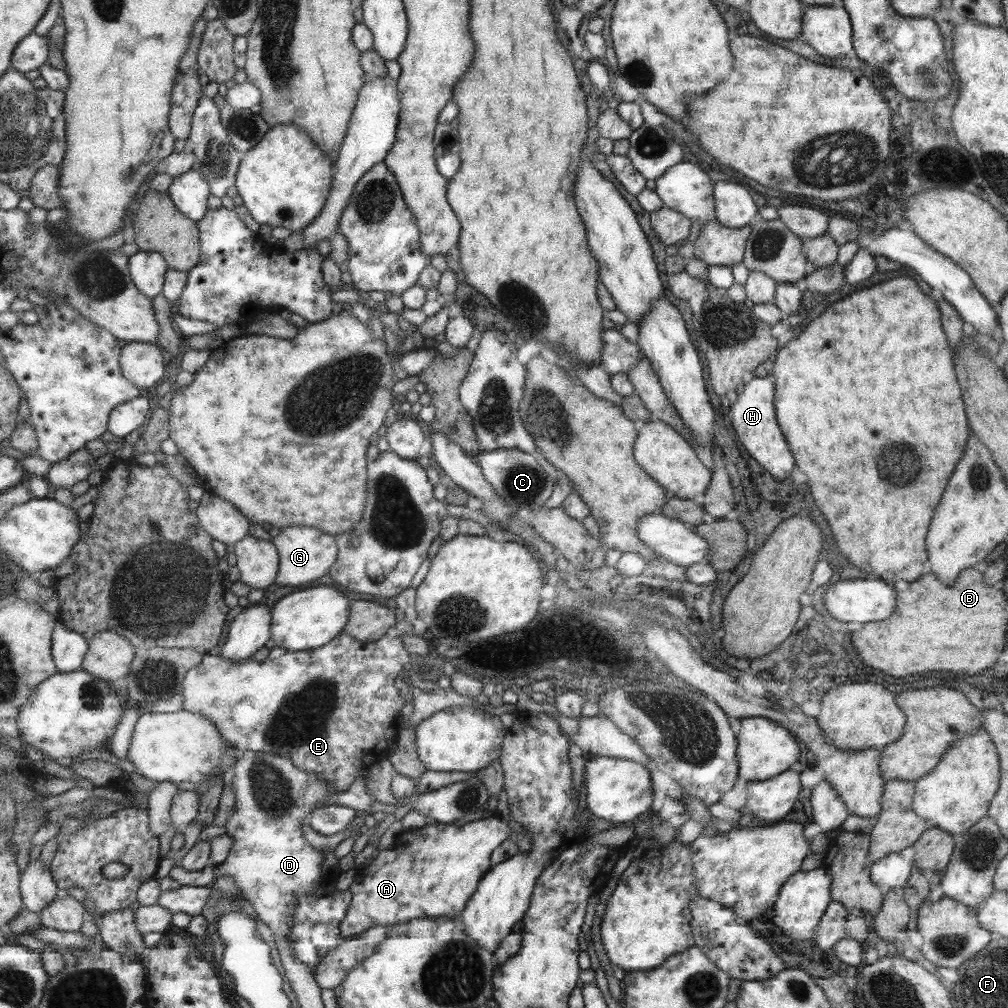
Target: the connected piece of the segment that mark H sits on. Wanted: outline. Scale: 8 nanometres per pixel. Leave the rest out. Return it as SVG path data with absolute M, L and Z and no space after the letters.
M753 377L751 381L741 384L736 401L731 405L731 424L733 434L751 454L751 458L763 466L775 480L783 480L793 470L793 458L787 448L784 434L781 434L778 422L773 414L773 382L771 378Z

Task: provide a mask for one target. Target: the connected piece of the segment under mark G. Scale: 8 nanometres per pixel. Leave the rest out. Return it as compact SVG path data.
M287 527L280 529L280 533L272 538L275 548L279 551L279 572L275 584L283 586L299 586L311 580L329 574L329 566L333 566L338 556L338 545L333 535L321 532L321 529L311 527Z

